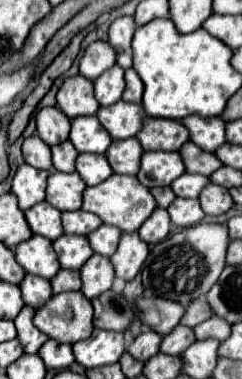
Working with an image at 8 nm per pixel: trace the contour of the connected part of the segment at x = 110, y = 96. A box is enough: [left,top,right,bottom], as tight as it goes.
[95,65,125,107]

